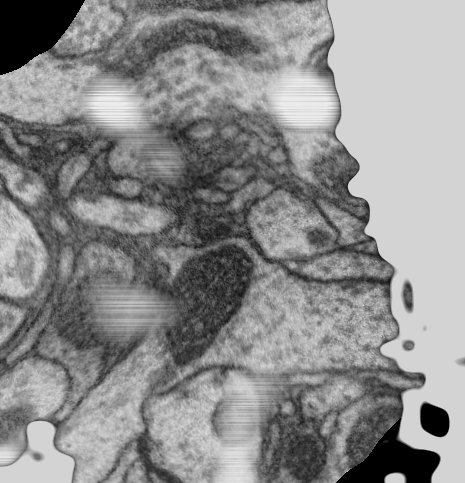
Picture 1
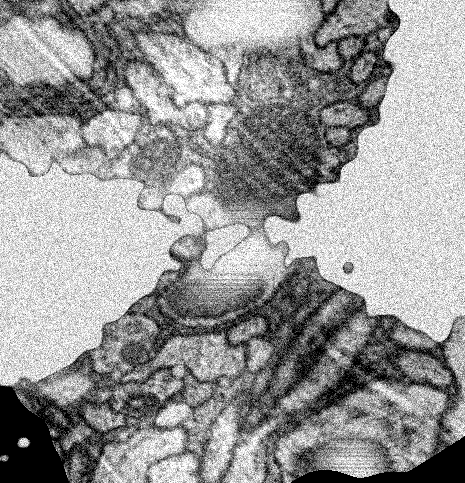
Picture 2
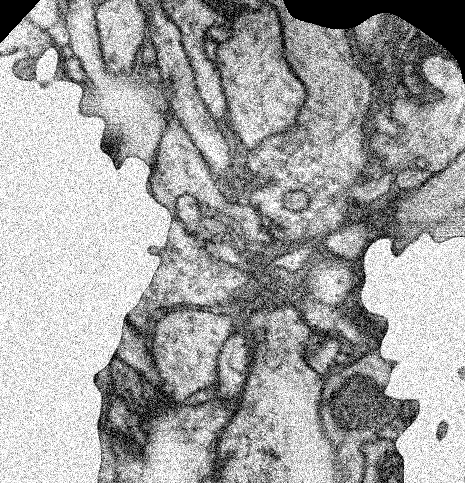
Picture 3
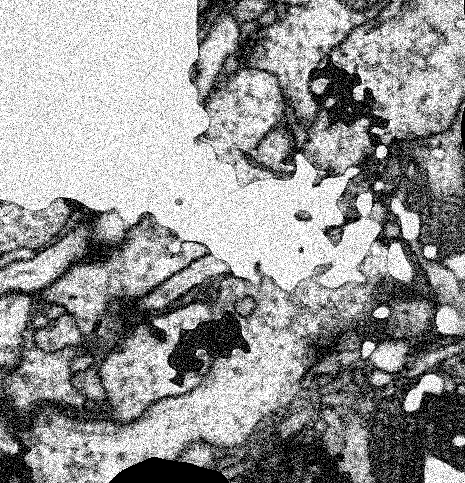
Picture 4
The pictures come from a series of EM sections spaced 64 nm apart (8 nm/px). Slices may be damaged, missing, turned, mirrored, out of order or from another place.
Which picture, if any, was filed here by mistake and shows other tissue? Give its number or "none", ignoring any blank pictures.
2

